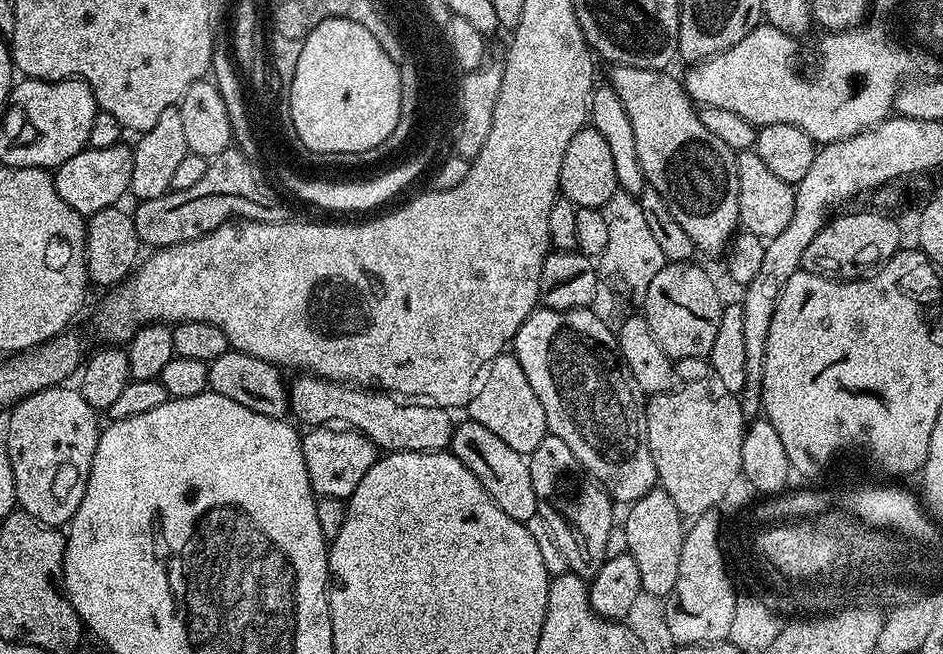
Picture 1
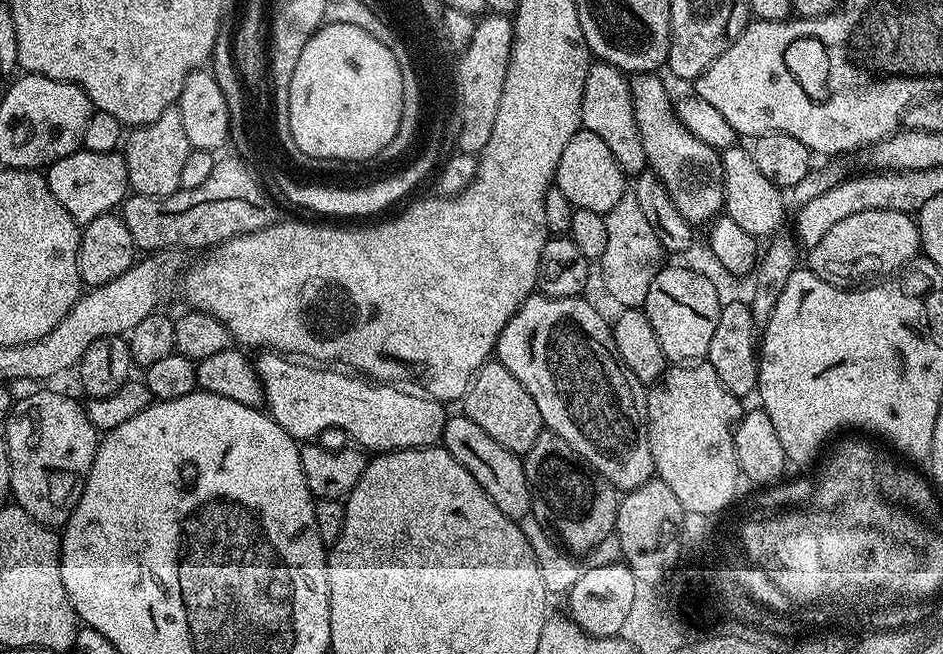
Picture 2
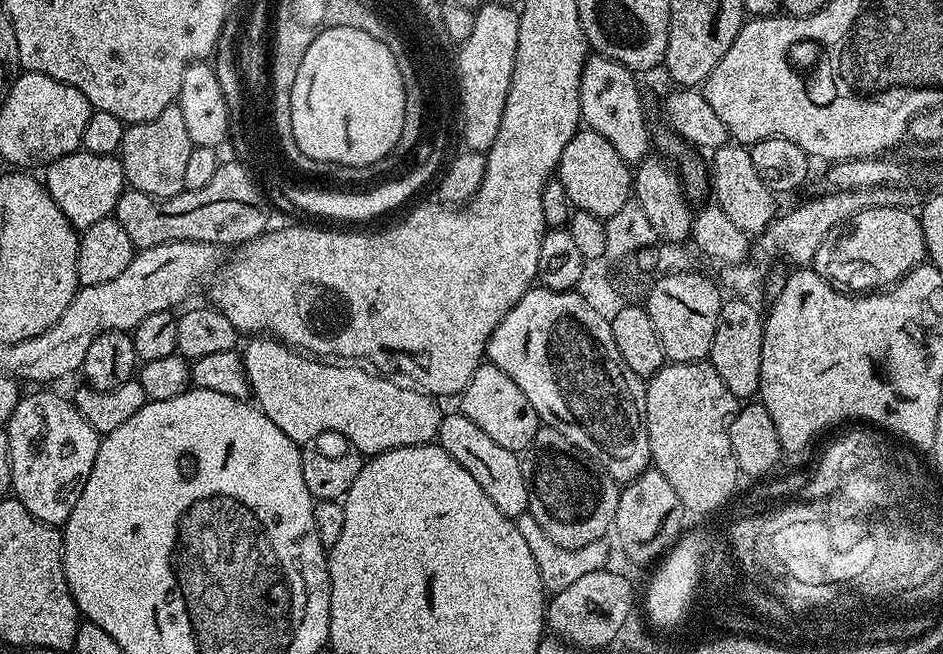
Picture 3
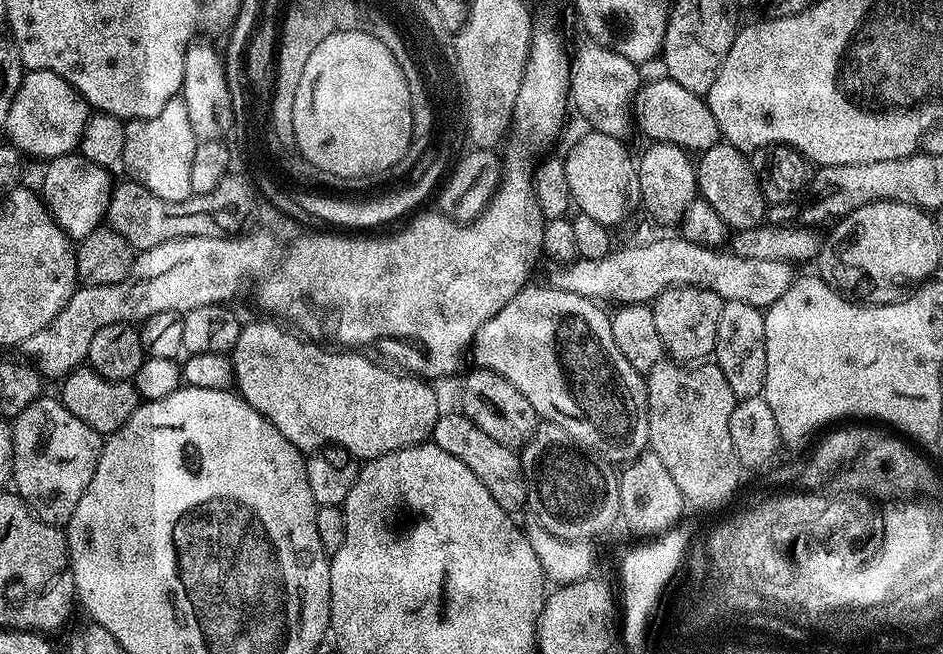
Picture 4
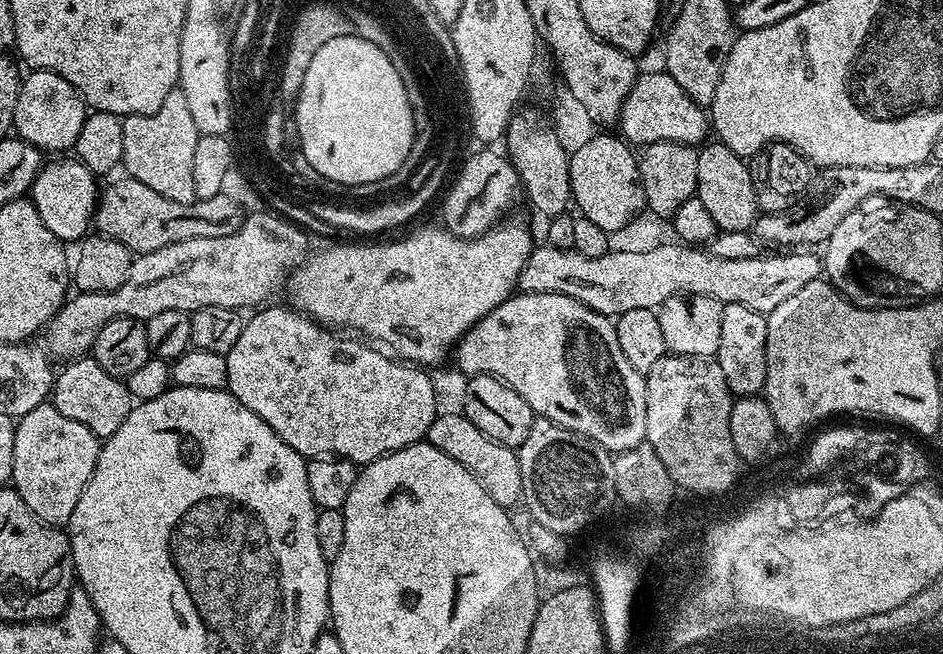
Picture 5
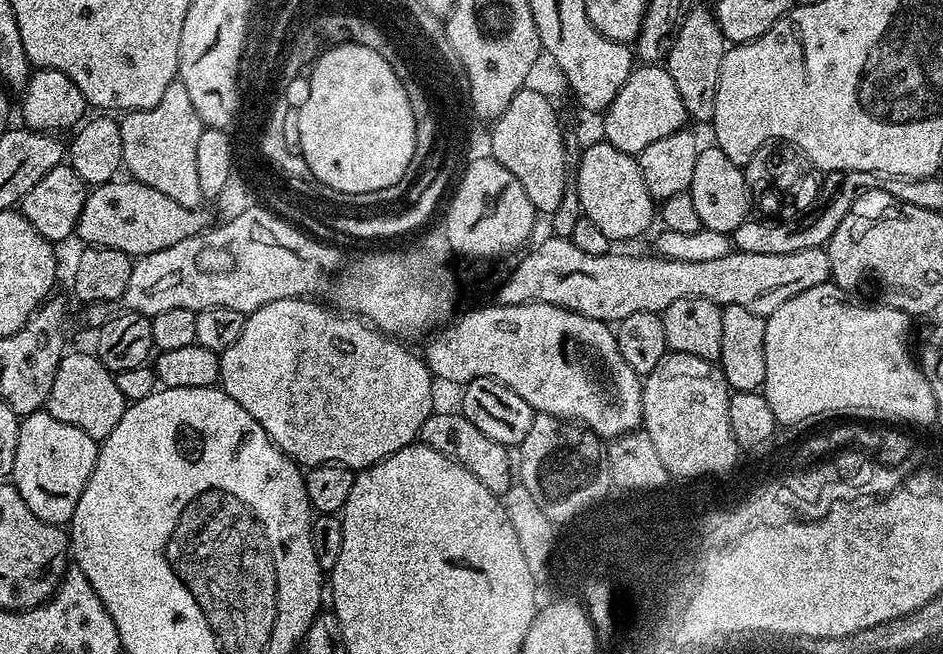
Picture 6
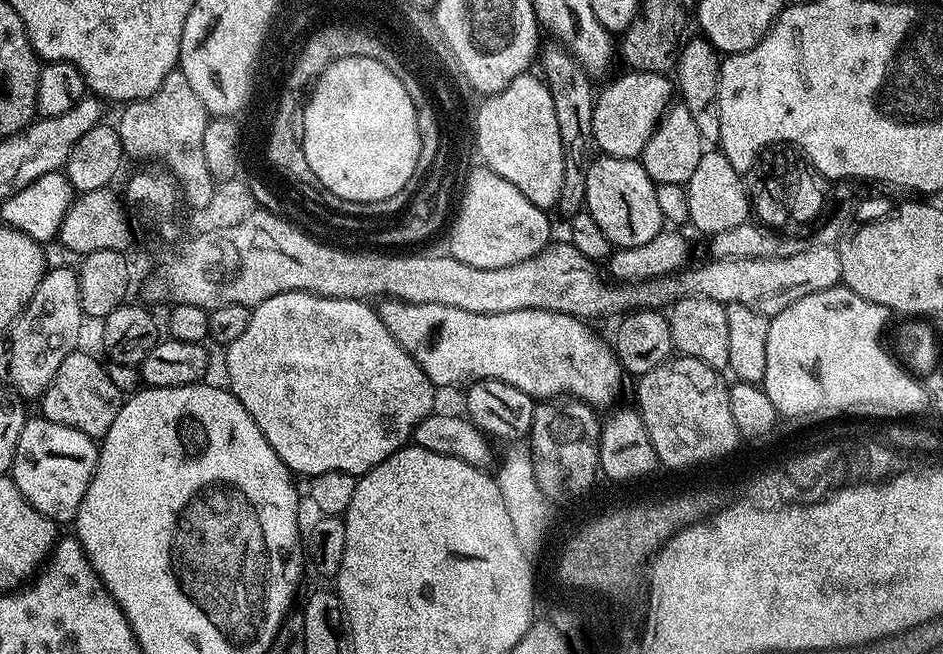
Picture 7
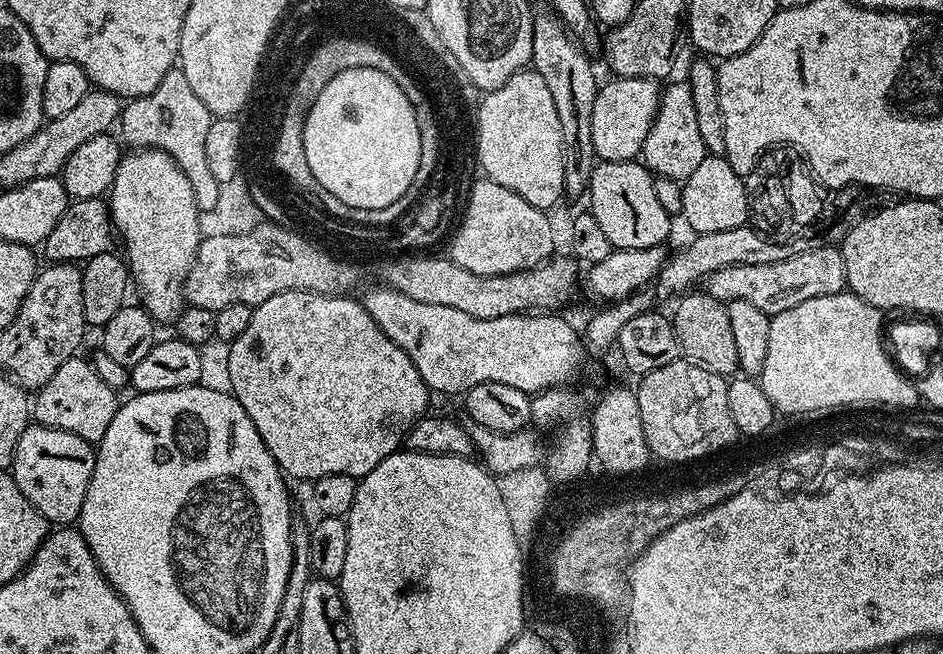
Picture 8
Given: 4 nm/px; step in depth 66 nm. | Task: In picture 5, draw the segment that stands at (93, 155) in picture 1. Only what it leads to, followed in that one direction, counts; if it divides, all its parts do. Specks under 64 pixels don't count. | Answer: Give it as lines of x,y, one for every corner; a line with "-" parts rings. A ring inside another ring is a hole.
52,158
52,160
41,167
40,172
36,176
36,181
32,183
30,189
30,199
32,204
38,210
38,214
42,214
42,222
46,222
50,232
57,236
58,239
65,242
79,242
89,235
90,229
94,224
96,215
96,201
98,199
98,177
96,173
90,171
86,165
75,158

